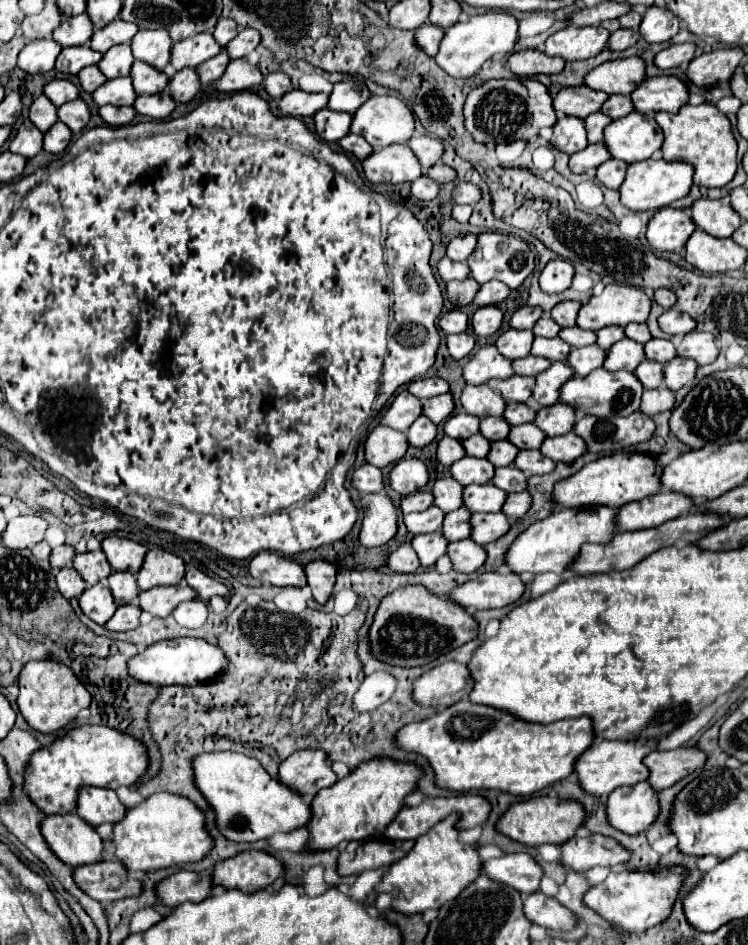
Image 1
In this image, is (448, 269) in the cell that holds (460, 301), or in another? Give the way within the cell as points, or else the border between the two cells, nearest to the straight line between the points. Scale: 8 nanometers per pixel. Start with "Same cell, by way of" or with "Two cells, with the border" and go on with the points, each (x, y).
Two cells, with the border (447, 283), (451, 281), (465, 280), (470, 276)

